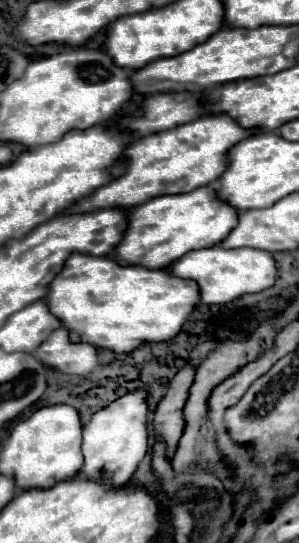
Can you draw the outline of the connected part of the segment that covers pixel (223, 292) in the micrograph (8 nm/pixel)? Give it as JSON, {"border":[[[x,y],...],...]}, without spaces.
{"border":[[[211,246],[205,250],[193,250],[175,260],[169,266],[173,276],[183,276],[187,280],[195,280],[199,284],[199,294],[203,304],[225,304],[249,292],[261,292],[275,284],[277,268],[271,252],[253,250],[253,248],[235,248],[225,250],[219,246]]]}

